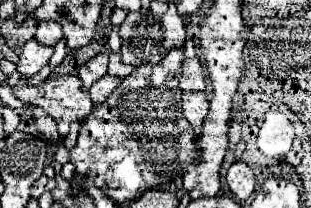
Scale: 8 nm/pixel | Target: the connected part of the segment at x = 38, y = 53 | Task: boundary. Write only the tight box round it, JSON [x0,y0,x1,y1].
[17,38,53,76]

